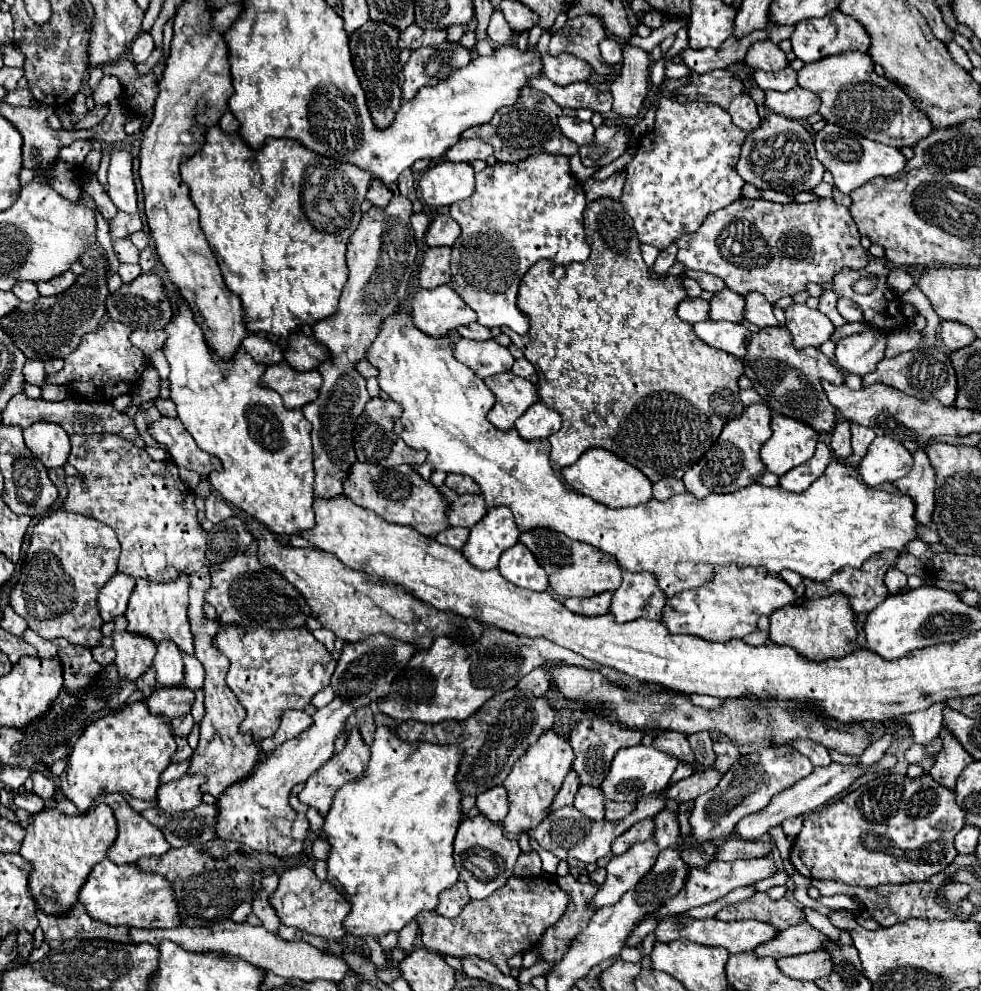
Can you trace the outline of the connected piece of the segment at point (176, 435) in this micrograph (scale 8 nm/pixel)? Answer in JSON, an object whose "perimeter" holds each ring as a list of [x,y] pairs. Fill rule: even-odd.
{"perimeter":[[[161,417],[149,425],[149,433],[155,441],[163,443],[173,461],[191,471],[197,471],[201,477],[207,477],[213,469],[221,469],[221,461],[205,451],[201,451],[189,431],[181,425],[181,421],[171,417]]]}

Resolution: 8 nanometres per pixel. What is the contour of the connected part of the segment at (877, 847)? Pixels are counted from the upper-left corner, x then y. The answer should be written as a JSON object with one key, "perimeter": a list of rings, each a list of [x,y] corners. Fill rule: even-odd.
{"perimeter":[[[887,773],[805,815],[803,829],[793,841],[793,851],[789,859],[797,873],[809,879],[841,881],[857,887],[877,887],[885,883],[919,883],[927,881],[953,863],[957,855],[953,839],[963,825],[963,811],[955,803],[953,791],[941,787],[929,775],[909,779],[907,775]]]}

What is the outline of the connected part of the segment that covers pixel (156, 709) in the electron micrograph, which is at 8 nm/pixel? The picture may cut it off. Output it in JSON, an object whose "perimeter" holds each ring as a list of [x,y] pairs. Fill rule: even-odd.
{"perimeter":[[[181,687],[181,689],[159,689],[153,693],[145,703],[153,715],[165,715],[167,719],[187,715],[191,711],[191,703],[195,693]]]}

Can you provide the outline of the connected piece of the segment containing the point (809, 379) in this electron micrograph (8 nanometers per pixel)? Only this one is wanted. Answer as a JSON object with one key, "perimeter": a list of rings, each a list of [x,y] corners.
{"perimeter":[[[777,325],[765,327],[759,333],[751,333],[745,355],[745,375],[753,381],[755,391],[769,401],[769,407],[775,413],[799,419],[819,433],[829,433],[833,429],[835,409],[827,401],[821,379],[827,379],[833,385],[841,385],[843,375],[819,349],[795,349],[791,345],[791,333],[787,327]]]}

